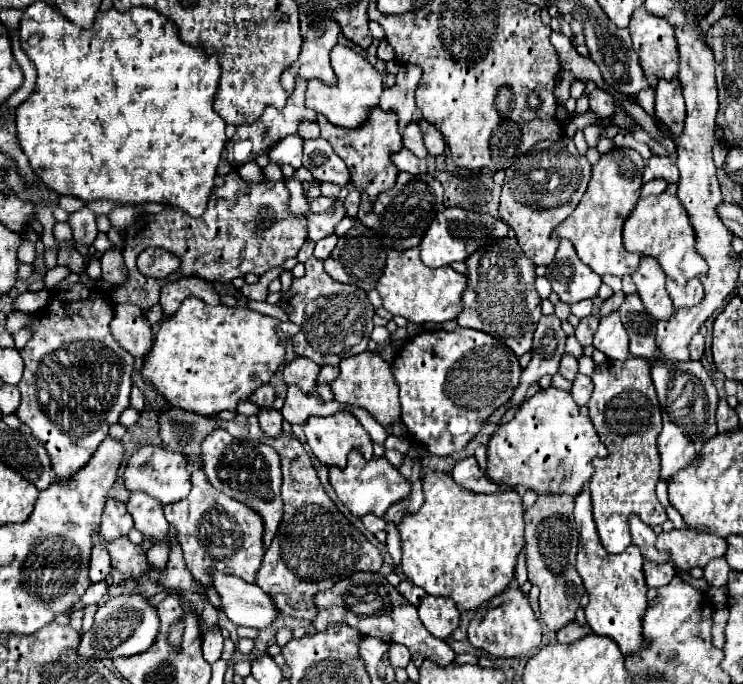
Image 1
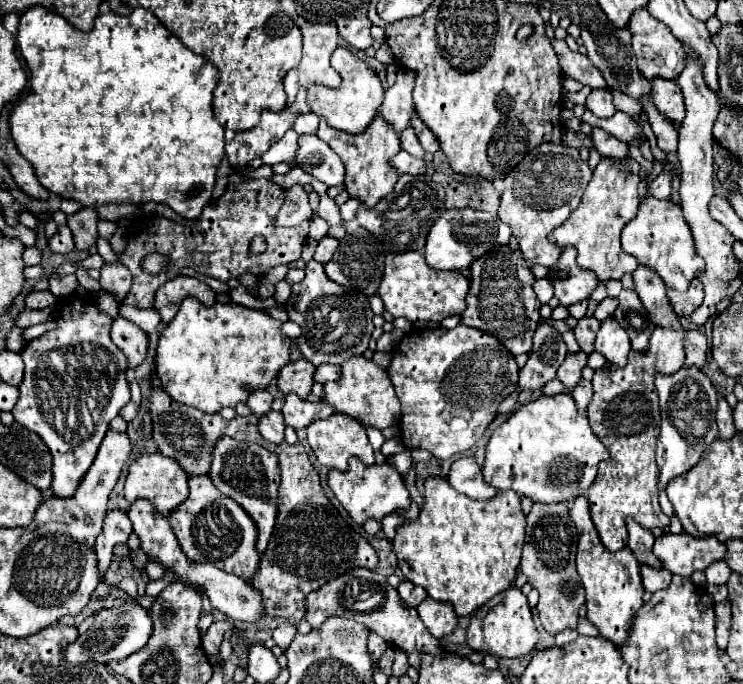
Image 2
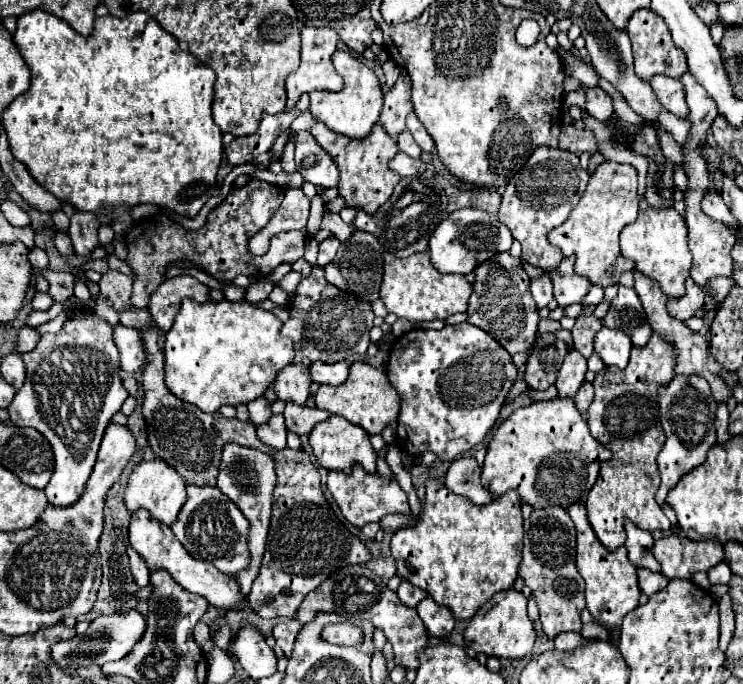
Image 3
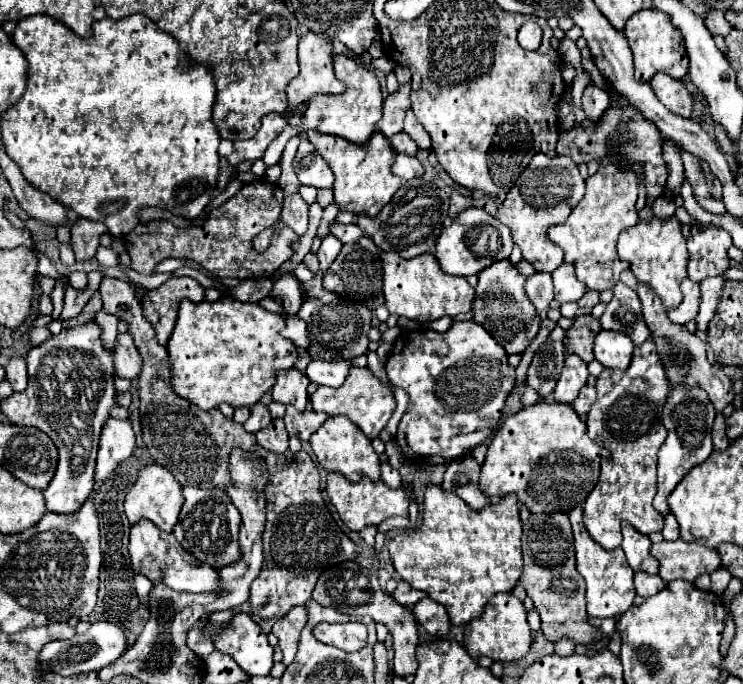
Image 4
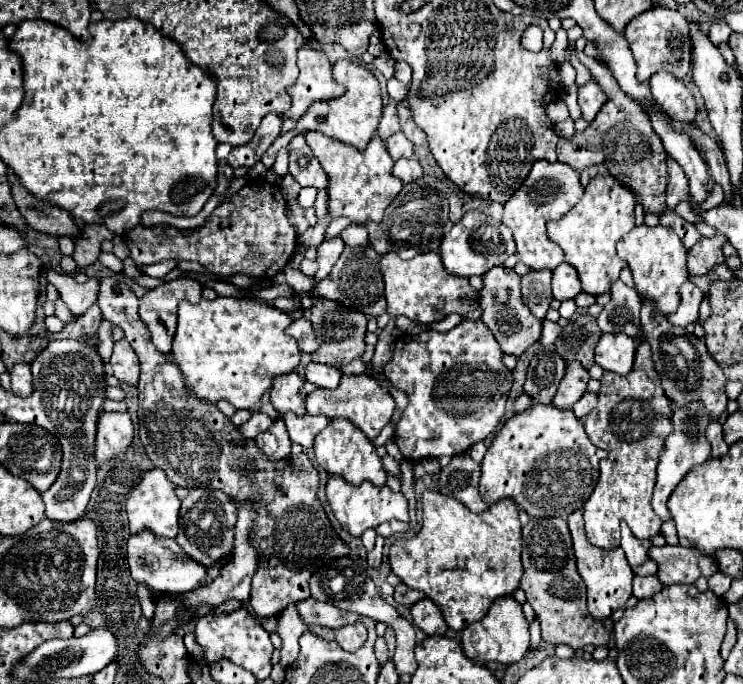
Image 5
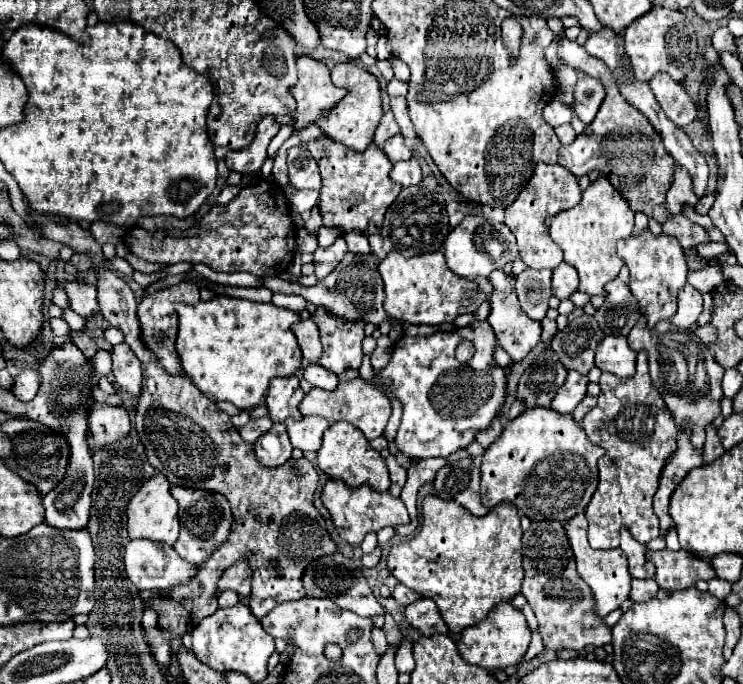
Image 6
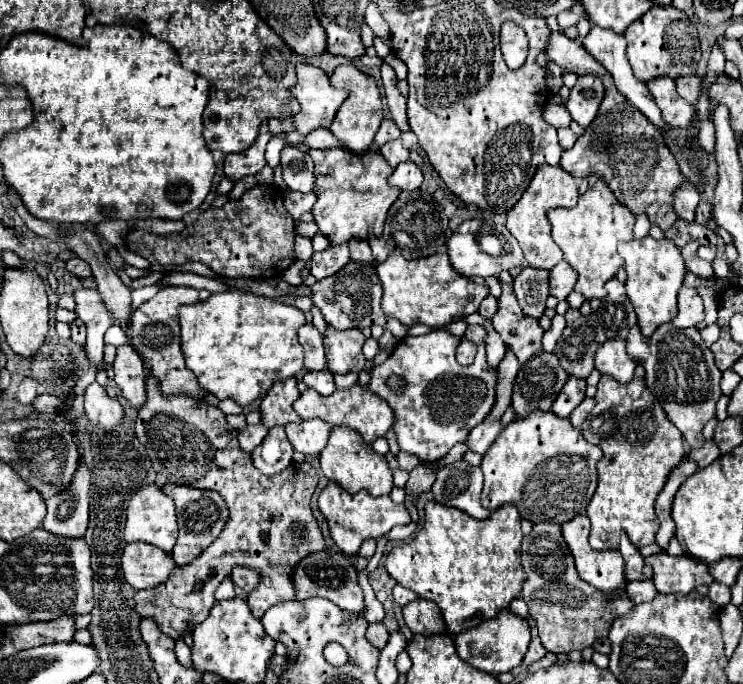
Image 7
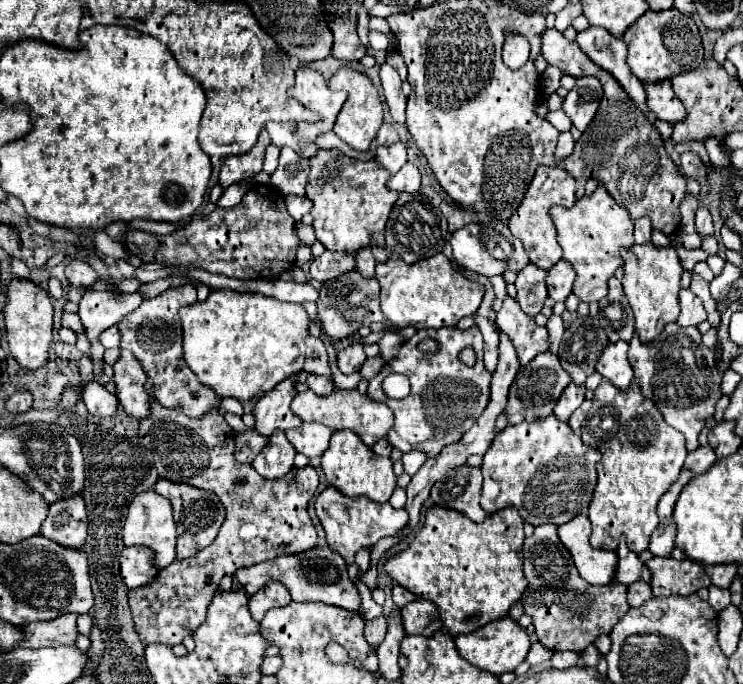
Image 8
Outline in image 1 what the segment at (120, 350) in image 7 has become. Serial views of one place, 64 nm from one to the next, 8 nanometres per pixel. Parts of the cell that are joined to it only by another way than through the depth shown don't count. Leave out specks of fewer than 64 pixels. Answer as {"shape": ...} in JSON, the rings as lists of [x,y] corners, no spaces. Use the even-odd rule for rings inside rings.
{"shape":[[[118,304],[110,330],[116,342],[138,360],[152,348],[152,326],[136,304]]]}

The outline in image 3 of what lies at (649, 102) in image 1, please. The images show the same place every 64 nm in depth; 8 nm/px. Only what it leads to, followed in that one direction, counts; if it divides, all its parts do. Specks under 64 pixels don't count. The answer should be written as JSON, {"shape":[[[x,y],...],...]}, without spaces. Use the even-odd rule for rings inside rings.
{"shape":[[[652,122],[652,126],[654,126],[654,130],[658,132],[658,140],[660,140],[660,148],[662,148],[664,156],[666,156],[670,162],[680,164],[680,162],[682,162],[682,150],[680,150],[680,146],[676,144],[676,140],[660,126],[660,122]]]}

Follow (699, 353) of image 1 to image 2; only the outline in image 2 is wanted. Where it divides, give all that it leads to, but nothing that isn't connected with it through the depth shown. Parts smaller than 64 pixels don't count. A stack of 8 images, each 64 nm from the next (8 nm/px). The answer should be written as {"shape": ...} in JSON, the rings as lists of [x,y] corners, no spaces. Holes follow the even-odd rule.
{"shape":[[[690,330],[686,334],[686,340],[684,340],[684,350],[686,350],[684,366],[702,368],[704,362],[706,362],[706,350],[708,350],[706,336],[702,332],[698,332],[698,330]]]}

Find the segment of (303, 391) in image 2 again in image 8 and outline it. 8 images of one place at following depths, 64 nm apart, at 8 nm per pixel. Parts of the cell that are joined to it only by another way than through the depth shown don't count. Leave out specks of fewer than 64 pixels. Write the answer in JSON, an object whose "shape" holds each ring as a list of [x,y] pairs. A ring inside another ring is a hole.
{"shape":[[[292,378],[282,380],[276,384],[270,392],[266,392],[254,406],[254,416],[256,416],[256,430],[262,432],[264,436],[270,436],[274,430],[288,430],[288,428],[298,428],[302,420],[294,416],[290,410],[290,402],[296,396],[296,386]]]}

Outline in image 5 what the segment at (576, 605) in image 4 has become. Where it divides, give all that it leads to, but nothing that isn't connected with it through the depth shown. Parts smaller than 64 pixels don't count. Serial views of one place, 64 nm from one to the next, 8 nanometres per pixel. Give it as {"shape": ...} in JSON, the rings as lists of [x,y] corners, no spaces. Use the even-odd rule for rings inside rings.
{"shape":[[[532,518],[522,528],[522,564],[524,576],[520,588],[526,592],[536,618],[542,626],[542,638],[552,644],[570,644],[572,648],[600,646],[608,642],[602,622],[594,620],[586,610],[586,586],[576,570],[572,538],[564,518]]]}

